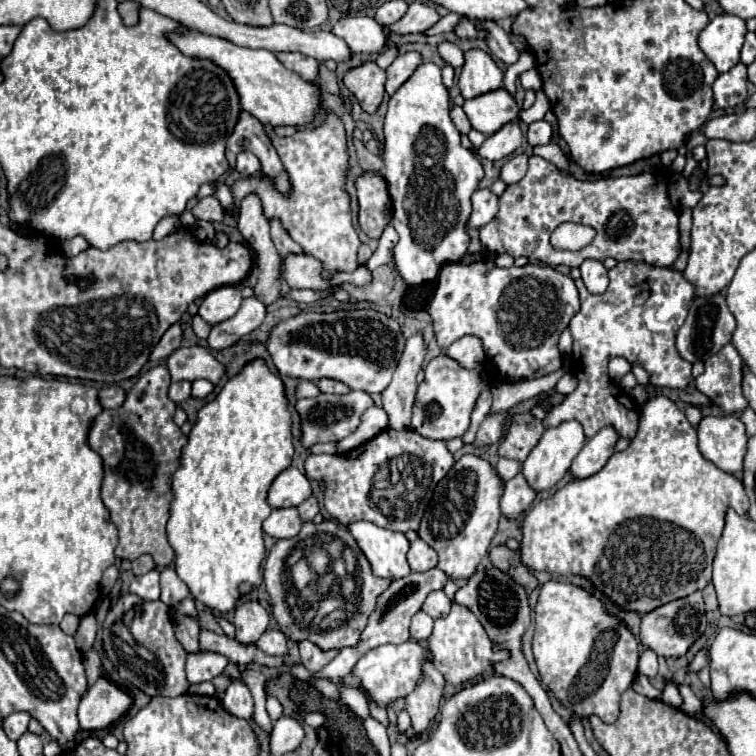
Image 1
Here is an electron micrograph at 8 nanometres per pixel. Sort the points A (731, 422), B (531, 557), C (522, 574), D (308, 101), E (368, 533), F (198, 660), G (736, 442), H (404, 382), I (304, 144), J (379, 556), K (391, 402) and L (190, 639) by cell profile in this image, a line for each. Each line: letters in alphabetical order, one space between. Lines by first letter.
A G
B
C
D
E J
F
H K
I
L

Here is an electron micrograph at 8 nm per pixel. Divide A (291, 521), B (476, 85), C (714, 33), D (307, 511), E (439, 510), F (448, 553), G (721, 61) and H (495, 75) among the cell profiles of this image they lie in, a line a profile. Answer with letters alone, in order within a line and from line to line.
A
B H
C G
D
E F

